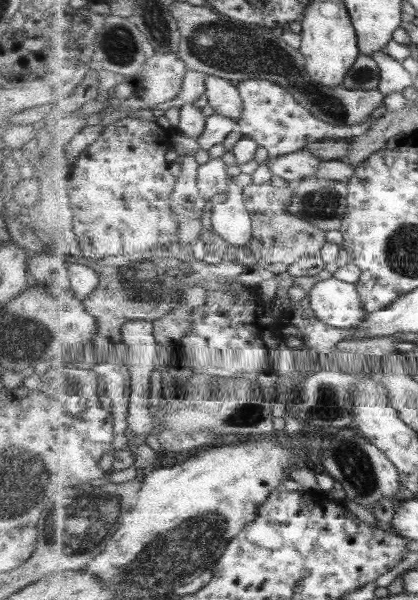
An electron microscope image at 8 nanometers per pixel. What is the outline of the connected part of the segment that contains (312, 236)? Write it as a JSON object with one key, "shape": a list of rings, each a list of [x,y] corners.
{"shape":[[[271,183],[248,184],[243,187],[243,196],[246,207],[252,216],[252,239],[249,244],[242,248],[232,248],[227,242],[221,239],[220,234],[214,229],[212,223],[212,214],[214,206],[222,202],[224,195],[216,195],[211,201],[208,201],[202,218],[203,229],[199,234],[199,239],[206,246],[206,250],[214,257],[237,261],[237,264],[245,266],[261,266],[269,270],[274,275],[288,272],[289,266],[292,266],[300,258],[309,255],[320,255],[322,248],[327,243],[325,231],[312,222],[299,218],[291,214],[289,210],[293,202],[296,190],[293,185],[285,184],[284,187],[278,187]]]}

